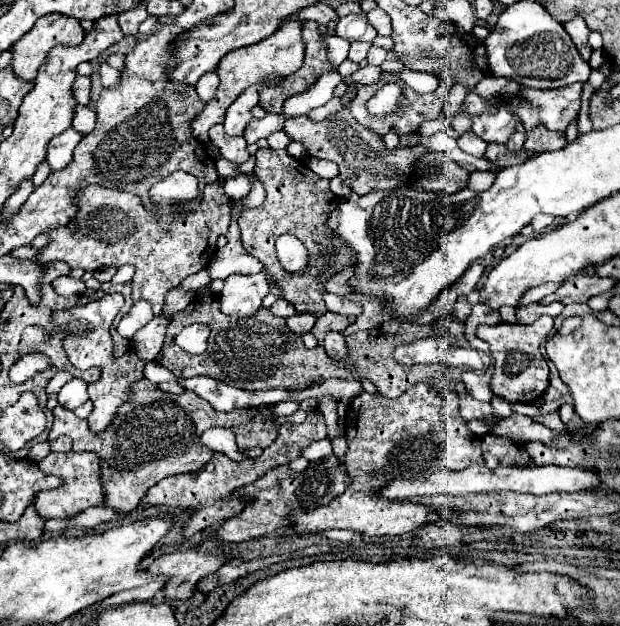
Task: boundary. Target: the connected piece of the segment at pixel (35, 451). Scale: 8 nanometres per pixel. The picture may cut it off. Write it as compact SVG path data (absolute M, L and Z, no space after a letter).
M39 442L39 444L33 444L33 446L29 448L27 458L37 464L37 462L41 462L49 452L51 452L51 450L49 450L49 444L47 444L47 442Z

